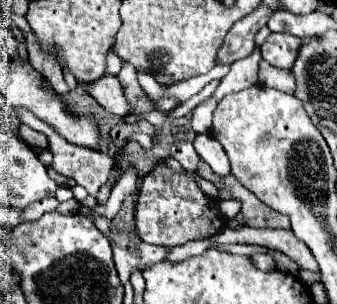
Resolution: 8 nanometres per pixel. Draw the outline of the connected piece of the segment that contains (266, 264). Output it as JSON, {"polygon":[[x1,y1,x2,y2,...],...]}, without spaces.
{"polygon":[[257,253,257,255,251,255,251,259,255,261,255,265,261,269,261,271,275,271,277,269,277,263,275,263,275,259,271,257,271,255,261,255,261,253]]}

